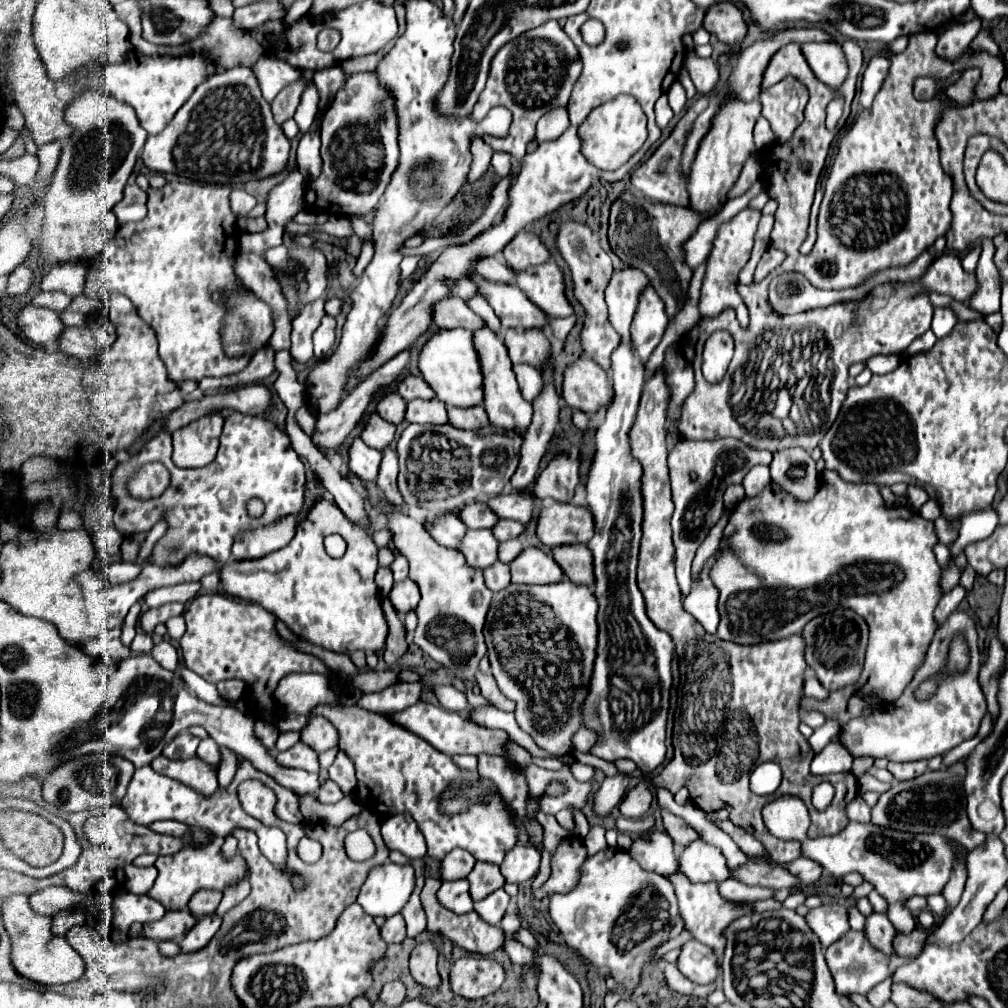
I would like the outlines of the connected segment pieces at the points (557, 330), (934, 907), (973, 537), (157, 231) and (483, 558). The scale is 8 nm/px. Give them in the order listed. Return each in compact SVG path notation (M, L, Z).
M568 316L568 318L554 318L554 320L550 320L548 326L558 340L566 340L566 336L574 324L576 324L576 316Z
M940 894L928 896L928 908L930 908L930 912L932 912L936 918L944 916L944 912L946 912L946 900L944 900L944 896L940 896Z
M986 508L980 512L972 512L968 516L962 516L960 522L962 522L962 526L960 526L958 540L950 548L952 556L958 556L958 552L964 550L968 544L990 536L998 524L998 512L996 512L996 508Z
M178 176L167 181L164 188L148 188L148 214L140 224L118 224L108 244L90 264L86 276L86 296L96 296L102 290L124 294L132 300L138 316L156 332L160 342L160 358L174 382L194 380L200 382L206 376L230 376L250 364L252 356L228 356L220 340L220 320L224 308L214 304L210 294L216 290L232 288L232 284L244 284L234 272L234 252L224 256L226 230L224 222L236 224L236 216L230 208L230 184L208 184Z
M468 530L458 550L472 568L488 568L498 562L498 540L492 530Z

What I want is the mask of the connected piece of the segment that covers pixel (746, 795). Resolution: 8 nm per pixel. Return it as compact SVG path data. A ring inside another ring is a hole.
M706 632L704 640L696 640L694 654L678 654L680 704L676 710L674 732L672 732L674 758L664 766L664 770L658 774L654 782L658 786L668 788L672 794L676 794L682 786L686 786L690 790L692 804L702 808L704 812L730 808L730 820L736 826L742 826L750 834L754 834L766 846L768 854L778 862L790 862L800 858L800 842L780 840L768 832L762 820L762 808L770 800L786 794L798 796L806 804L812 820L808 828L808 838L818 838L818 836L836 834L848 824L844 808L858 794L858 782L854 780L854 776L810 774L810 762L814 758L814 752L808 740L798 730L800 724L798 700L802 694L804 668L806 668L804 640L800 638L802 636L796 634L784 640L764 642L754 646L730 644L730 656L724 656L724 652L720 652L720 644L724 644L724 640ZM680 660L694 660L694 662L680 664ZM694 670L706 674L708 682L704 688L718 688L718 676L720 676L720 684L724 684L726 700L732 692L730 700L708 702L708 694L704 694L700 686L694 686L696 682ZM760 762L776 762L782 768L782 784L776 796L756 796L748 788L748 778L754 772L756 764ZM824 780L836 788L836 796L832 804L824 812L820 812L812 806L810 798L812 798L812 788Z

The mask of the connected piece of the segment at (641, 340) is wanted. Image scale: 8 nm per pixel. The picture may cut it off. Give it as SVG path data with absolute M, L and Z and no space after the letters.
M652 286L644 288L632 322L632 342L642 360L648 360L652 350L658 346L666 326L668 326L668 316L664 312L660 296L654 292Z

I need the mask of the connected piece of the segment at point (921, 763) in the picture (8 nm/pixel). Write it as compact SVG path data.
M916 760L916 762L904 762L904 764L896 764L890 762L888 770L894 774L894 778L898 780L912 780L920 774L924 774L928 768L928 760Z

